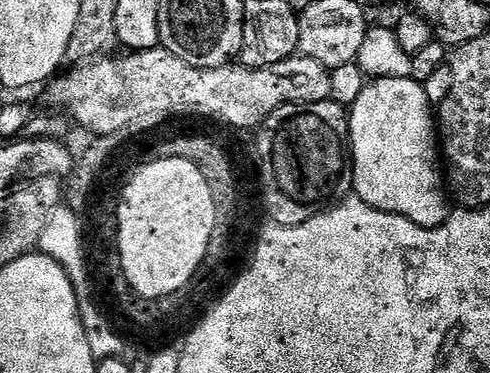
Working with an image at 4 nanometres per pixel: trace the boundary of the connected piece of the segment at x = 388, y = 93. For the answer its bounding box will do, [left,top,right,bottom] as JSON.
[349,75,451,227]

